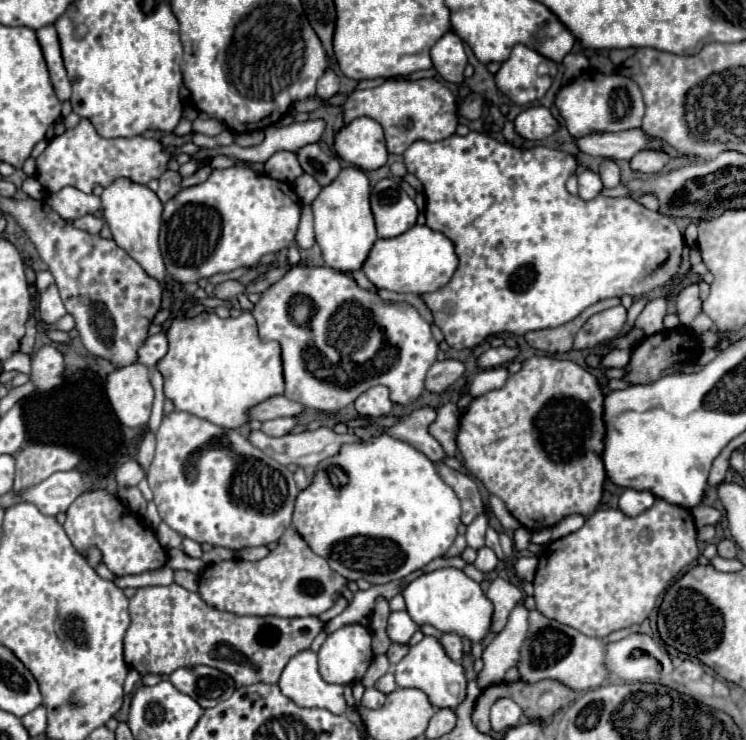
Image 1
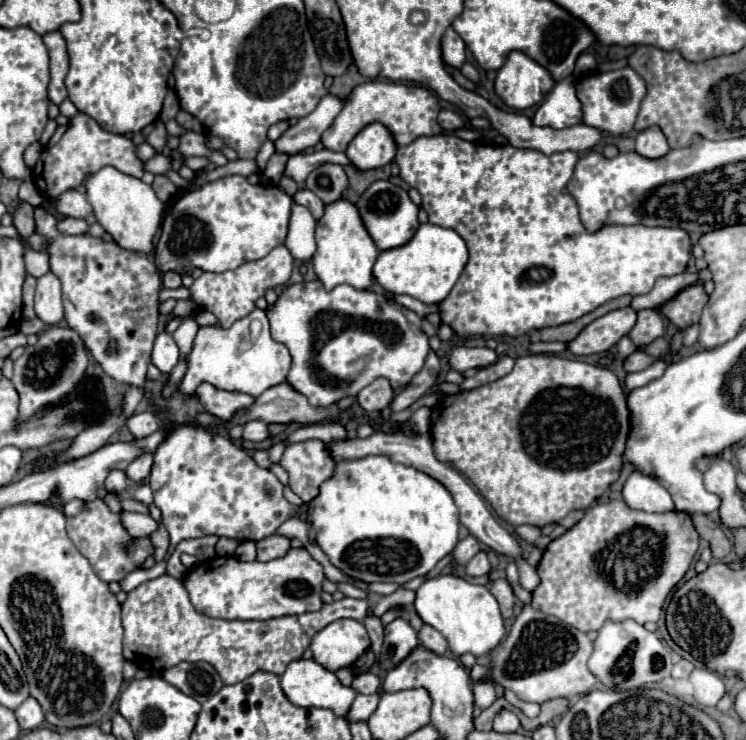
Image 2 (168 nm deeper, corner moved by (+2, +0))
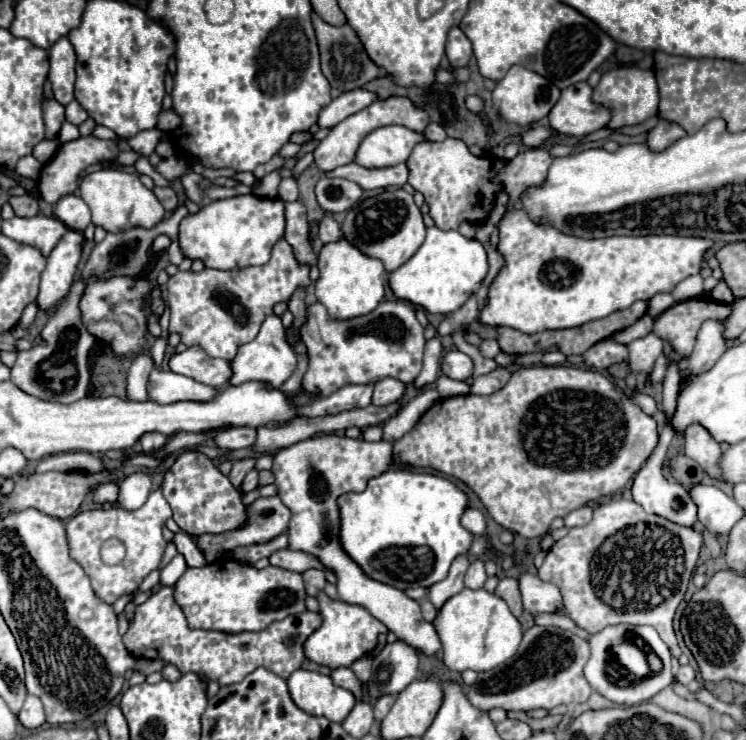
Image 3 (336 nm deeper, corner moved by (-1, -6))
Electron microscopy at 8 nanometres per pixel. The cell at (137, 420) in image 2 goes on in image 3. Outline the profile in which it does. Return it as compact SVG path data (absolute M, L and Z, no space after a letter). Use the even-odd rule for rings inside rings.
M150 432L150 434L144 434L140 438L140 446L144 452L156 452L156 448L164 448L166 444L166 436L164 434L156 434L156 432Z

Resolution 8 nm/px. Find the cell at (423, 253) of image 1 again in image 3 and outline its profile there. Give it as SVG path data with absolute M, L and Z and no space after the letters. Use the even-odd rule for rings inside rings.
M432 226L428 228L420 250L390 274L390 286L398 298L418 304L430 314L448 316L478 292L486 274L488 256L476 238L466 238L458 230L442 230L438 226Z

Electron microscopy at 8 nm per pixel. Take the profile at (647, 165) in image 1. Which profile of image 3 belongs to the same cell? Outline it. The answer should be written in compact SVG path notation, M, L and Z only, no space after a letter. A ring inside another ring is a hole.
M660 120L648 134L648 146L656 152L660 150L666 150L672 142L684 138L686 132L684 128L680 128L680 124L674 124L674 122L668 122L668 120Z

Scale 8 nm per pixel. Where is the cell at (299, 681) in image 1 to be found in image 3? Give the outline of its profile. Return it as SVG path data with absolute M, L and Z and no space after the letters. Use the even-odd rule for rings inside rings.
M298 668L288 680L288 690L298 708L312 716L342 722L358 702L352 692L336 686L330 676Z

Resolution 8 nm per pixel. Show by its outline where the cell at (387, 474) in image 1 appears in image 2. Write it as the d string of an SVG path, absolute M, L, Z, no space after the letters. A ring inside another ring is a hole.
M381 454L337 462L333 476L321 484L317 498L313 498L309 506L301 504L295 508L295 516L309 524L319 548L329 556L333 566L363 582L403 584L415 576L425 576L443 556L453 552L459 530L459 510L441 482Z

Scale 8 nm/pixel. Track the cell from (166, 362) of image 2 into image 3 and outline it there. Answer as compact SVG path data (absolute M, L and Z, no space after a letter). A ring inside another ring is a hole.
M196 346L188 348L182 354L174 354L170 358L170 370L216 390L228 386L228 380L232 378L232 368L228 360L210 358L202 348Z

